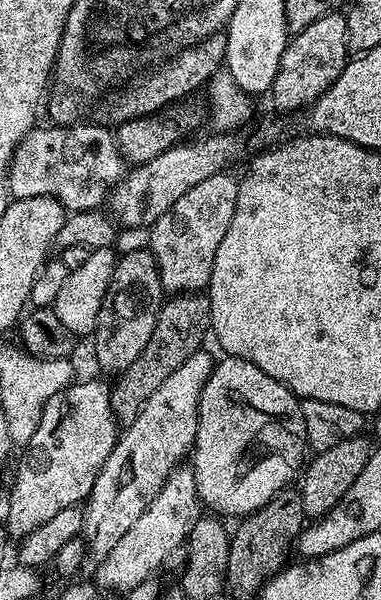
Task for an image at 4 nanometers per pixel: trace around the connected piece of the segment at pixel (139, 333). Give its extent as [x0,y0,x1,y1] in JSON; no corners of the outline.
[91,248,162,376]

